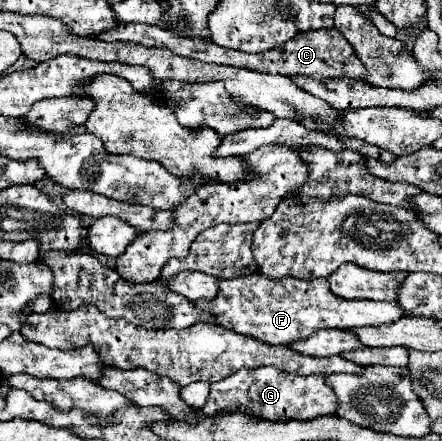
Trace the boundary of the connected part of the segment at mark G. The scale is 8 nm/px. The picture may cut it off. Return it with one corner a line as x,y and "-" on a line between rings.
242,368
240,372
210,384
208,402
202,408
204,414
236,410
248,410
266,420
312,420
316,416
336,412
336,394
320,374
296,376
290,372
280,372
280,368

